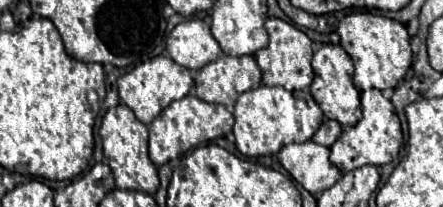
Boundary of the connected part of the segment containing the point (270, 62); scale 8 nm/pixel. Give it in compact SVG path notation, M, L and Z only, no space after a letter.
M269 17L265 21L265 29L269 33L269 45L255 53L255 61L263 71L263 83L269 87L281 85L289 91L309 87L313 81L313 69L311 69L313 43L311 43L311 39L295 25L291 25L283 19L277 19L277 17Z

